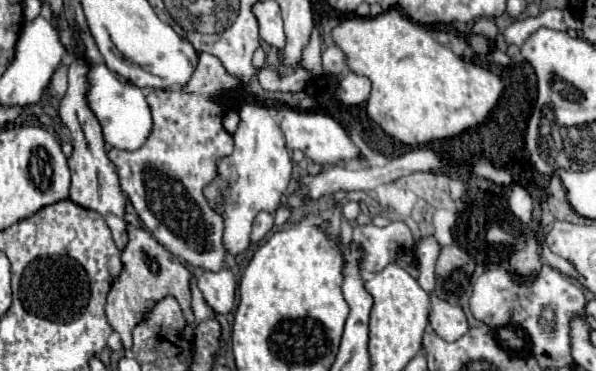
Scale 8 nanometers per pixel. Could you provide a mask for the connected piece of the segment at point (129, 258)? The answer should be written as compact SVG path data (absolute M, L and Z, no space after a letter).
M128 223L128 245L122 251L122 271L116 279L112 279L110 293L106 299L106 317L108 323L112 325L114 331L120 333L124 349L132 347L132 329L142 321L144 313L152 309L152 305L166 297L172 295L178 299L182 313L188 321L188 327L184 329L184 337L192 339L192 329L194 329L194 315L190 309L190 271L180 263L178 257L174 257L168 249L164 249L148 229L142 225L130 225Z

